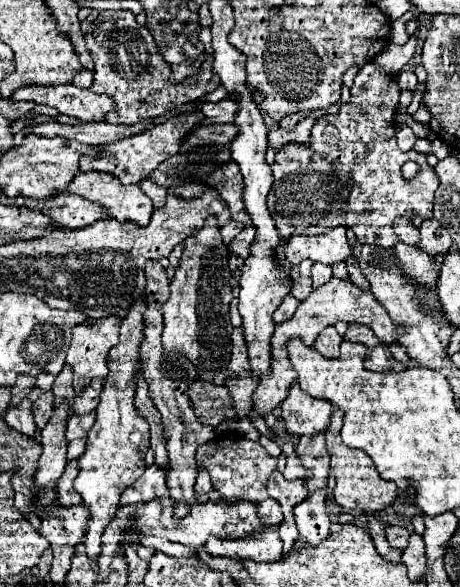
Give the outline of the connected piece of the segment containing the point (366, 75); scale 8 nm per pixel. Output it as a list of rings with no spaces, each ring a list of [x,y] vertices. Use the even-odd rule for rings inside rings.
[[[369,62],[355,76],[351,87],[351,100],[347,102],[347,106],[341,106],[337,114],[315,120],[307,144],[289,144],[275,154],[275,182],[271,186],[271,194],[267,196],[267,208],[281,238],[289,238],[293,234],[315,236],[323,234],[325,228],[345,226],[355,232],[355,238],[361,244],[391,248],[397,244],[397,236],[391,230],[395,218],[407,218],[409,222],[413,222],[413,218],[427,220],[433,216],[433,196],[439,188],[439,178],[435,170],[427,164],[426,155],[415,150],[401,152],[395,142],[397,124],[393,122],[393,116],[397,110],[399,94],[401,90],[397,78],[377,64]],[[408,161],[416,162],[420,168],[411,180],[405,180],[401,176],[401,166]]]

